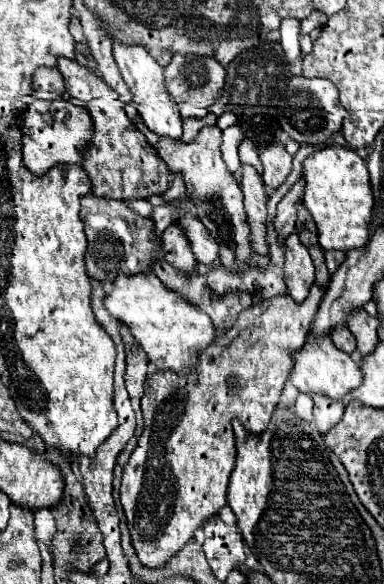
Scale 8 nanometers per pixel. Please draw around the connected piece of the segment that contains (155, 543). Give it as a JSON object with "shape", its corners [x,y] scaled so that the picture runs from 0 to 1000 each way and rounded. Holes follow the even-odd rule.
{"shape":[[[818,486],[807,507],[792,517],[771,517],[755,503],[682,514],[667,524],[635,531],[589,572],[568,575],[536,603],[521,603],[521,620],[495,644],[464,644],[453,637],[406,637],[401,644],[385,644],[370,678],[375,736],[323,801],[313,832],[313,860],[333,887],[344,935],[359,959],[380,973],[422,973],[422,966],[458,952],[464,942],[500,925],[505,911],[552,884],[563,884],[589,863],[589,836],[615,788],[599,719],[656,716],[656,723],[672,723],[672,740],[688,740],[708,705],[729,688],[740,654],[760,637],[760,606],[797,589],[797,575],[807,572],[807,558],[823,545],[828,521],[839,517],[844,503],[849,493],[828,493],[828,486]],[[594,644],[620,647],[609,668],[589,661]]]}

